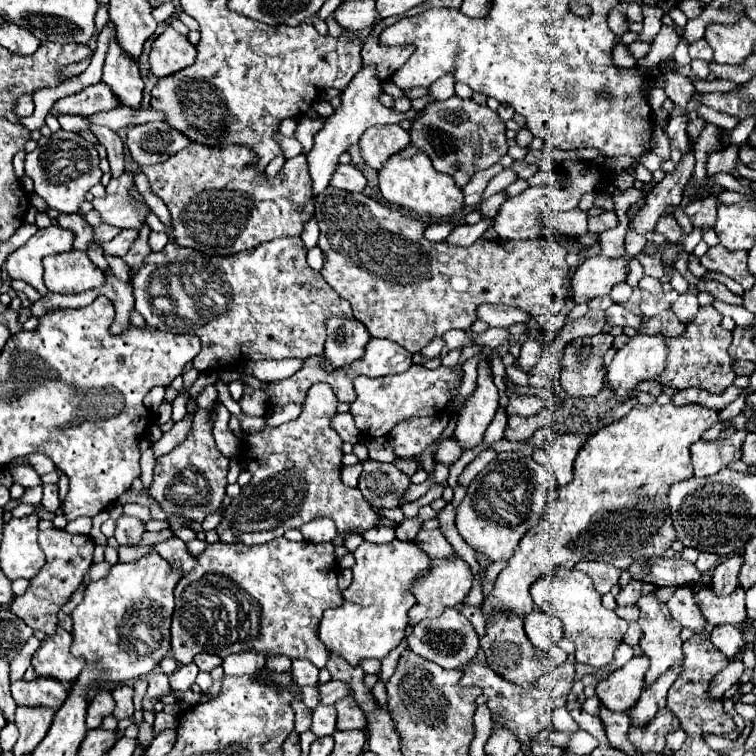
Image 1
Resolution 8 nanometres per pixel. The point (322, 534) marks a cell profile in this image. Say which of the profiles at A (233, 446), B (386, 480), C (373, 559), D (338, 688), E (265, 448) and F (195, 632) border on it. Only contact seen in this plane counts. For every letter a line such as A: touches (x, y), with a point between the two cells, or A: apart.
A: apart
B: apart
C: apart
D: apart
E: touches (325, 517)
F: touches (317, 542)

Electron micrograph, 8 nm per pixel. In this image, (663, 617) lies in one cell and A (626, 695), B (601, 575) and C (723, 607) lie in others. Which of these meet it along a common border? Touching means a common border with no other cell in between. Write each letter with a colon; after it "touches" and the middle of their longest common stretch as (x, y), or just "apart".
A: touches (647, 668)
B: apart
C: apart

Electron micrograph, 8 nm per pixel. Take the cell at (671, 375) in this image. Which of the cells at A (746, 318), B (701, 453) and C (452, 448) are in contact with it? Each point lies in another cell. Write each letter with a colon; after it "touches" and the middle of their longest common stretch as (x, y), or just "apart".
A: touches (717, 309)
B: apart
C: apart

